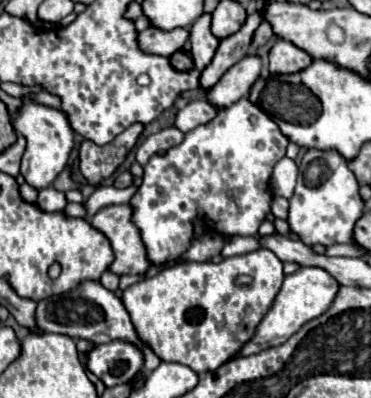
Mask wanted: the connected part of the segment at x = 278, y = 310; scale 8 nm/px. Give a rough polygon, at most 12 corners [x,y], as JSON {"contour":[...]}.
{"contour":[[318,266],[286,276],[240,356],[284,344],[332,306],[340,284]]}

